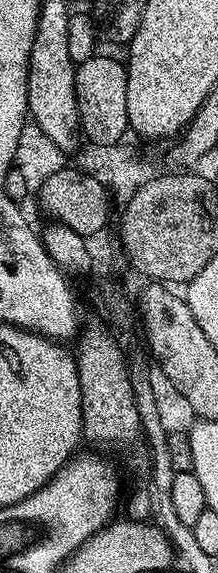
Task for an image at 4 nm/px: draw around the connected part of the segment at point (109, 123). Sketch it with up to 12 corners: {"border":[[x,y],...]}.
{"border":[[96,53],[75,69],[87,143],[128,134],[127,69]]}

